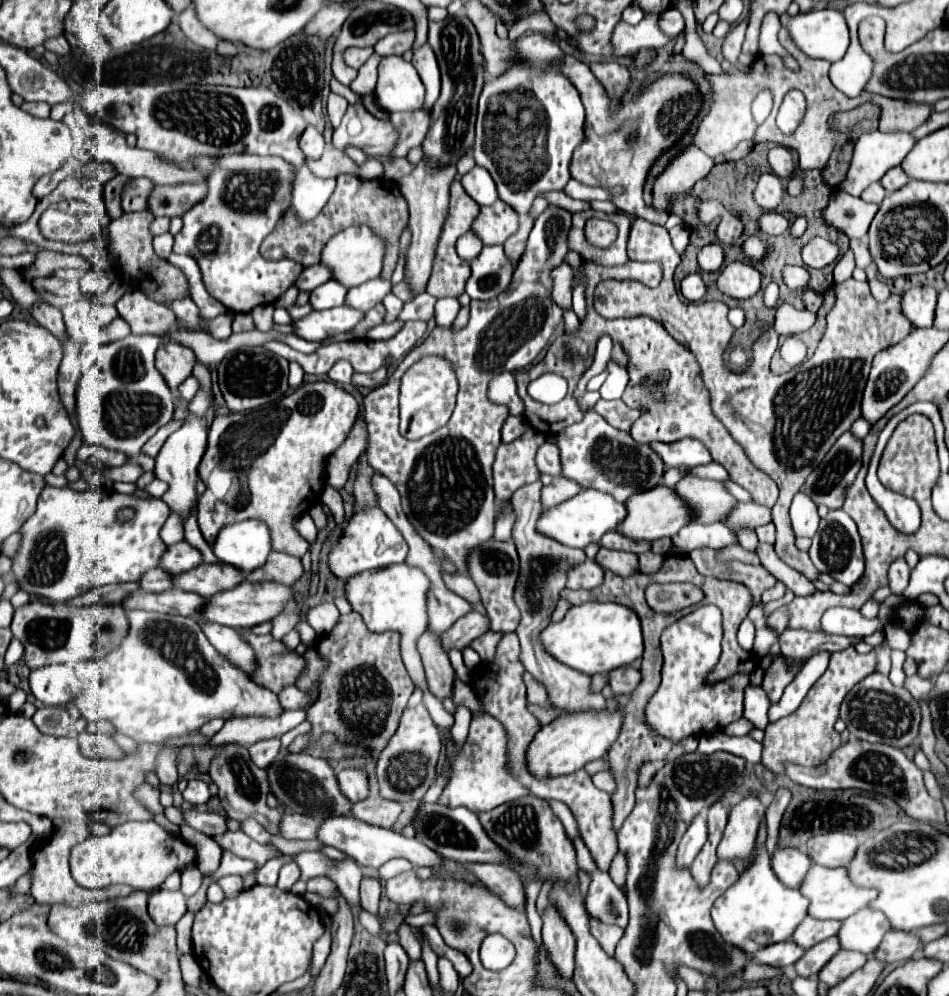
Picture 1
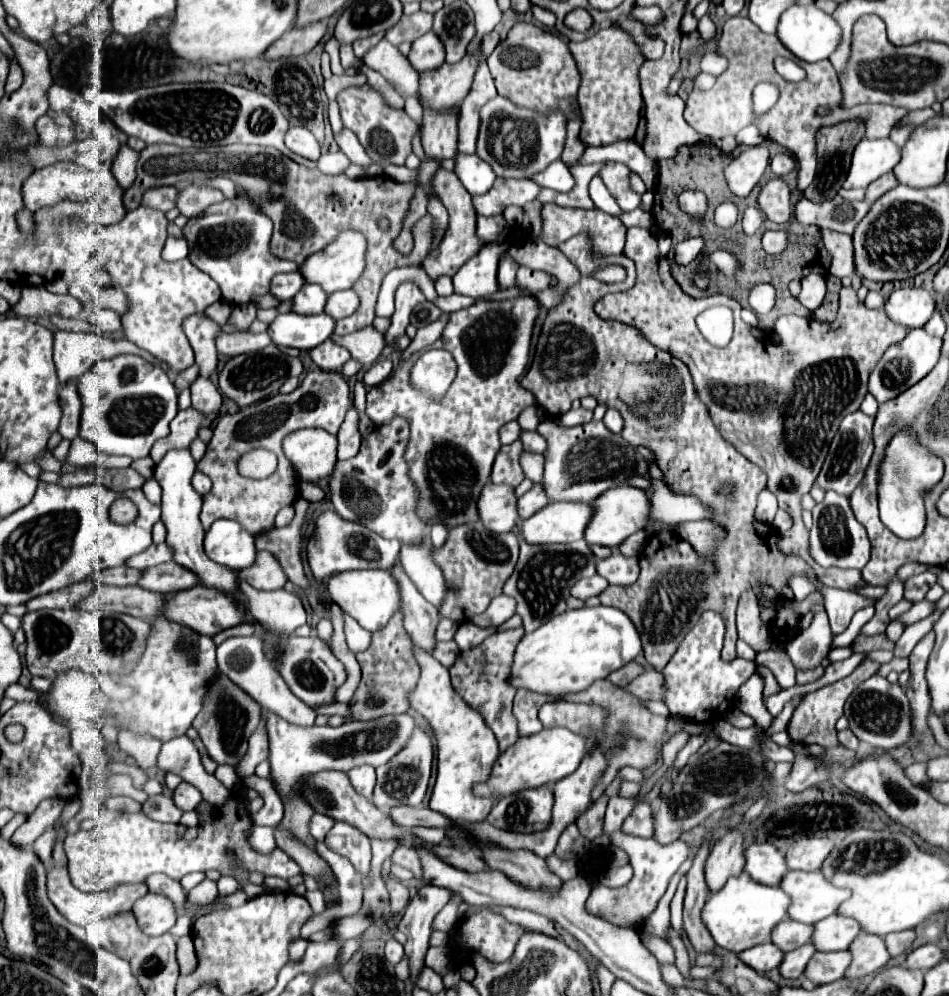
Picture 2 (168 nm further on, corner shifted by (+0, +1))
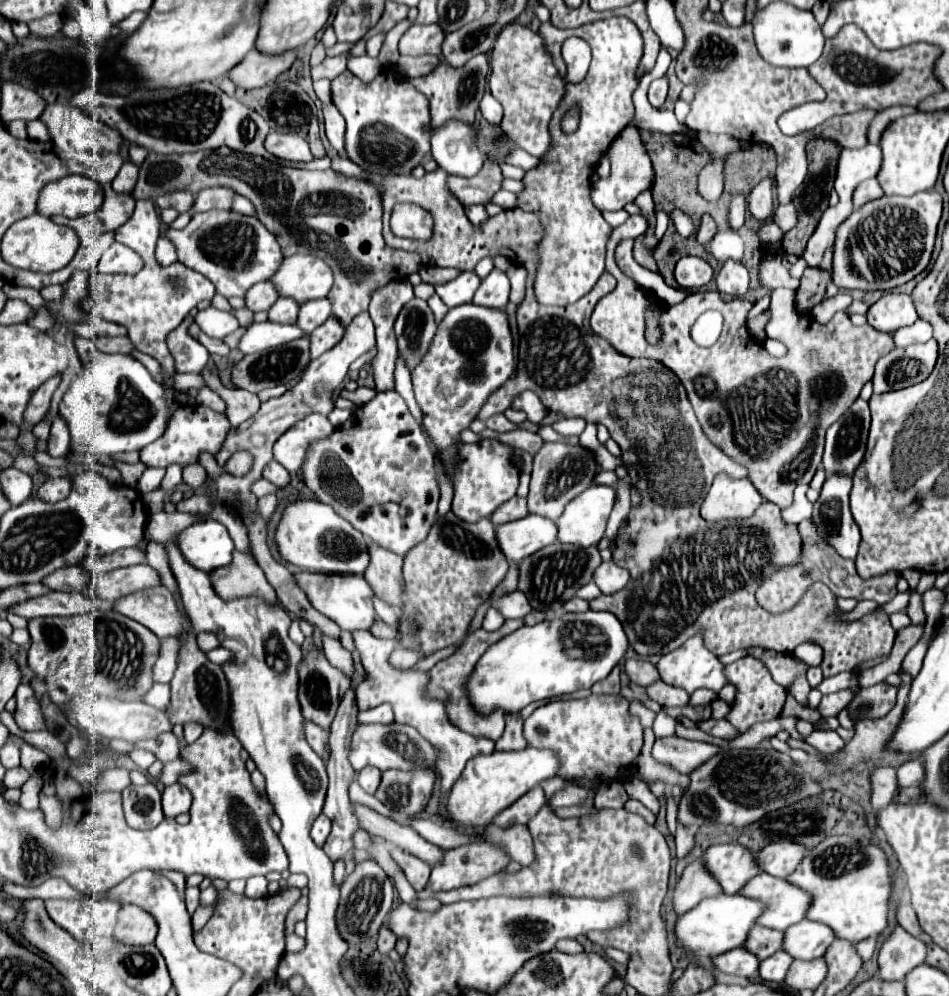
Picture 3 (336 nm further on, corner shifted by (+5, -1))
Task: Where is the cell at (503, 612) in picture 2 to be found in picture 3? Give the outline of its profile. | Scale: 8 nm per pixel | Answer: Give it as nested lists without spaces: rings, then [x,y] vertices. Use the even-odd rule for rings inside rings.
[[[522,590],[510,592],[508,596],[500,598],[492,606],[498,608],[504,614],[504,618],[524,618],[526,614],[532,612],[532,606],[530,606],[526,594],[522,594]]]

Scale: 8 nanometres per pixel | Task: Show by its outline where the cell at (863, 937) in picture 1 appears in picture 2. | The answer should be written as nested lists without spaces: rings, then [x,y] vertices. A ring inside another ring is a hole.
[[[833,914],[821,922],[815,924],[813,944],[821,952],[833,952],[833,950],[847,950],[851,940],[861,934],[859,924],[847,916]]]

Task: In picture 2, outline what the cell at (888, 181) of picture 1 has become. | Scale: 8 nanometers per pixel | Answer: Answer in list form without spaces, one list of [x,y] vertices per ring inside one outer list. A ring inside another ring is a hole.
[[[887,172],[887,174],[883,174],[881,178],[877,178],[875,182],[871,182],[869,186],[867,186],[867,202],[875,202],[877,198],[881,198],[885,192],[889,192],[891,188],[895,188],[899,182],[897,182],[897,178],[895,178],[895,174],[893,172]]]

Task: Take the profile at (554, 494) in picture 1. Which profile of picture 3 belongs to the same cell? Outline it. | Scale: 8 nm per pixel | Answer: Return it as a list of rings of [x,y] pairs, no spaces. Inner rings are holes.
[[[510,498],[506,500],[502,506],[498,506],[498,510],[494,510],[494,514],[490,516],[490,522],[494,522],[494,526],[500,526],[500,524],[506,524],[506,522],[512,522],[512,520],[520,520],[528,514],[528,508],[526,508],[526,498]]]

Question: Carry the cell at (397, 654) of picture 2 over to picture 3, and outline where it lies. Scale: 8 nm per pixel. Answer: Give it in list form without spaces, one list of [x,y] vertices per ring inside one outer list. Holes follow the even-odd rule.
[[[380,618],[374,620],[374,626],[370,626],[370,632],[378,638],[396,638],[396,628],[388,626],[386,622],[382,622]]]

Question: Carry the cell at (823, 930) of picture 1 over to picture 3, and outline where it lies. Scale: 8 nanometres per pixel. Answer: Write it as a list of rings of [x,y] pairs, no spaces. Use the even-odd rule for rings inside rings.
[[[756,924],[750,928],[750,934],[748,934],[746,942],[742,944],[742,948],[750,950],[752,954],[758,954],[758,958],[764,960],[782,948],[782,936],[784,934],[778,930]]]

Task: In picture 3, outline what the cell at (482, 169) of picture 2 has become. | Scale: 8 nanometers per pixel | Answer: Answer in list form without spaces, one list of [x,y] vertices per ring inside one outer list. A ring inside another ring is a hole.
[[[446,122],[432,134],[432,156],[442,170],[454,176],[472,178],[484,164],[478,148],[478,132],[472,124]]]

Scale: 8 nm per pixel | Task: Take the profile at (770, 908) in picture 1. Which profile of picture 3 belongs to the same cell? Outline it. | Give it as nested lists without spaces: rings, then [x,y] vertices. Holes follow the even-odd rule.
[[[720,894],[716,898],[706,898],[702,900],[696,908],[690,912],[678,916],[676,926],[674,926],[674,936],[676,944],[682,946],[684,950],[692,952],[698,958],[712,958],[718,954],[724,954],[728,950],[734,950],[742,946],[742,942],[748,936],[748,930],[754,926],[756,918],[764,912],[764,904],[760,900],[736,896],[736,894]]]

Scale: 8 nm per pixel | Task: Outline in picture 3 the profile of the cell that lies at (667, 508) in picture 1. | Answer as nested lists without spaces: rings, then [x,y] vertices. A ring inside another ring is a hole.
[[[590,486],[586,492],[572,498],[556,520],[558,540],[564,544],[596,546],[606,530],[606,520],[614,506],[614,488]]]

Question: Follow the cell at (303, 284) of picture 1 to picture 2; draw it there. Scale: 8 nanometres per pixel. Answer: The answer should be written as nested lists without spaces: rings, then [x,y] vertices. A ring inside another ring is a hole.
[[[287,272],[287,274],[277,274],[271,282],[271,294],[277,296],[281,302],[293,298],[305,284],[305,278],[301,272]]]

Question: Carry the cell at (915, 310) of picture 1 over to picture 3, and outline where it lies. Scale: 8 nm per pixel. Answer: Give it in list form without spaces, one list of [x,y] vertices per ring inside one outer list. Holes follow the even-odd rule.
[[[886,292],[878,302],[868,308],[868,324],[880,332],[896,332],[918,320],[914,302],[908,294]]]

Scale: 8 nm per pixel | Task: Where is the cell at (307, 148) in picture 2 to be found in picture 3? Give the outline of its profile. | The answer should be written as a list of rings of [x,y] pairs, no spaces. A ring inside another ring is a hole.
[[[270,132],[266,136],[264,146],[270,154],[274,154],[280,160],[290,160],[290,162],[310,162],[312,160],[312,152],[306,140],[294,134]]]

